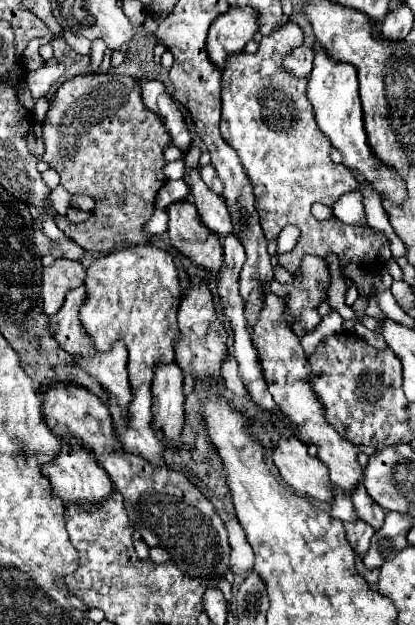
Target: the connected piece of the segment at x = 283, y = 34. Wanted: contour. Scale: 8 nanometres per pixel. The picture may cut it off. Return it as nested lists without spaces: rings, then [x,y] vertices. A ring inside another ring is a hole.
[[[285,21],[277,27],[277,31],[273,31],[273,35],[261,39],[259,51],[255,55],[239,53],[239,55],[233,55],[231,59],[227,59],[227,65],[223,71],[223,81],[221,81],[221,85],[223,85],[223,91],[221,91],[221,99],[223,99],[221,137],[239,153],[239,161],[241,161],[241,165],[253,185],[255,209],[259,211],[261,229],[263,229],[267,241],[277,239],[285,225],[295,225],[301,229],[297,249],[293,249],[285,255],[279,255],[281,267],[285,267],[293,275],[299,275],[301,273],[301,259],[305,255],[317,255],[329,265],[327,255],[333,253],[339,257],[341,267],[347,263],[357,263],[357,265],[365,265],[367,269],[373,271],[373,267],[379,265],[381,247],[385,243],[389,243],[385,233],[381,233],[373,227],[367,227],[367,225],[347,225],[347,223],[339,221],[335,215],[325,221],[317,221],[311,215],[311,205],[315,201],[333,207],[333,203],[339,197],[347,195],[351,191],[357,191],[359,183],[353,177],[353,173],[347,171],[347,167],[331,161],[331,157],[329,157],[331,141],[319,131],[319,127],[315,127],[315,113],[313,113],[313,107],[311,107],[307,93],[305,93],[307,79],[299,79],[281,67],[283,57],[299,45],[303,45],[303,31],[295,23]]]

